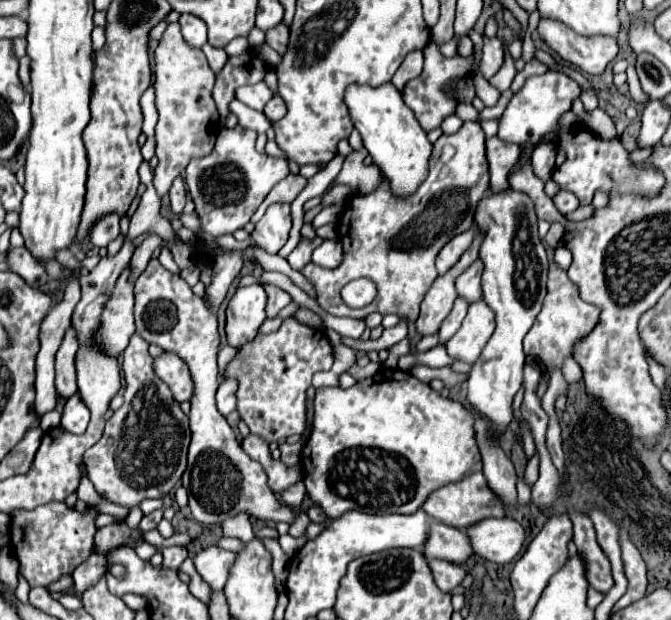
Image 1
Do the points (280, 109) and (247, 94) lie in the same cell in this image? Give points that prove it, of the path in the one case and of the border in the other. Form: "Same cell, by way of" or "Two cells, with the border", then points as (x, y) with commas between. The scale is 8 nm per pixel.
Two cells, with the border (263, 111), (264, 106), (266, 106), (266, 104), (270, 101), (270, 98), (272, 98), (273, 95)

